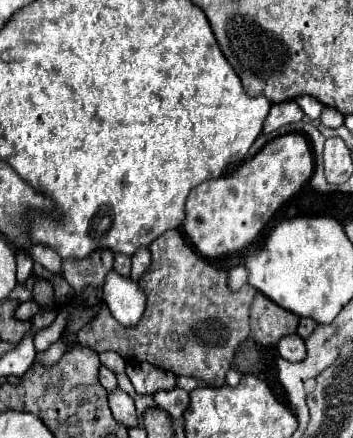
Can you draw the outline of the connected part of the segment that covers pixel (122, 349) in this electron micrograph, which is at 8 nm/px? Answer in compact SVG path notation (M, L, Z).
M171 229L157 237L151 245L151 265L147 273L143 275L141 287L147 295L147 309L143 317L139 319L137 325L125 327L115 321L115 317L109 313L107 305L101 301L95 309L81 309L73 311L71 319L63 331L63 337L49 347L43 355L37 355L37 361L43 365L53 365L59 361L59 357L69 349L69 345L79 343L95 349L97 353L101 351L117 351L121 357L129 359L131 363L151 363L161 369L169 369L175 375L189 375L195 379L203 379L213 387L225 385L225 373L231 367L231 359L237 351L237 347L249 337L249 307L255 297L255 289L251 285L243 285L239 291L229 291L227 289L227 273L223 269L213 267L207 263L203 257L199 257L181 237L179 229Z

